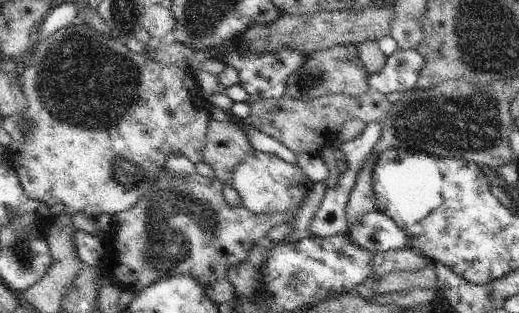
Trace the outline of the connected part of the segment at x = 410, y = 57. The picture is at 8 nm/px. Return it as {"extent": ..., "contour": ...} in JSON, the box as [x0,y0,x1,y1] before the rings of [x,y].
{"extent":[368,48,426,93],"contour":[[[397,48],[388,56],[386,64],[377,73],[368,73],[371,90],[389,93],[404,93],[416,88],[417,80],[426,61],[416,48]]]}

